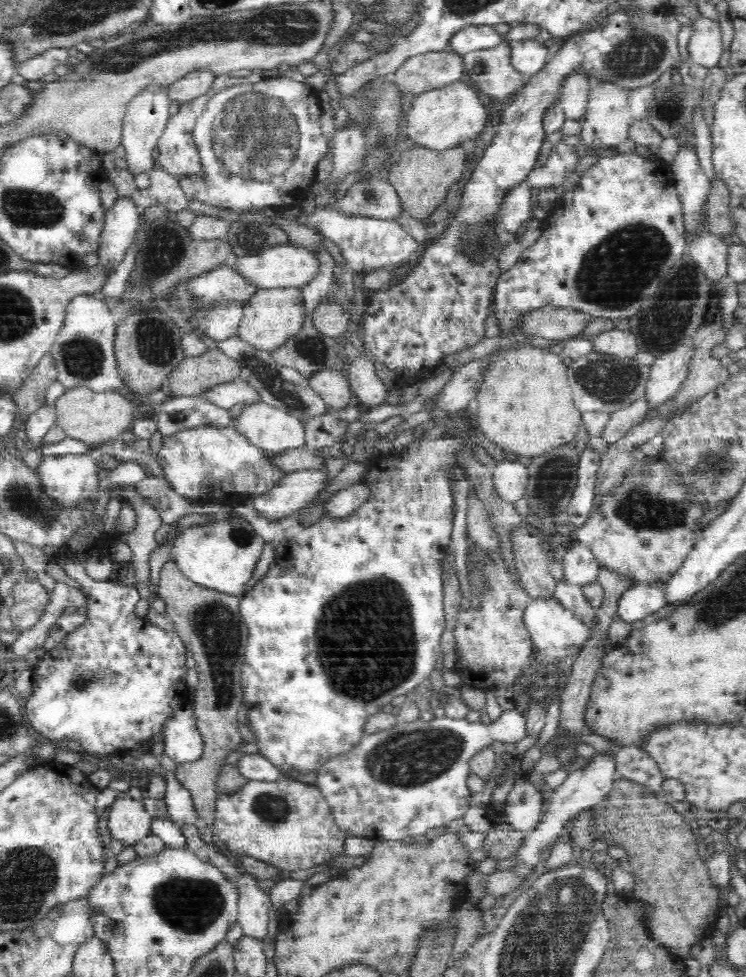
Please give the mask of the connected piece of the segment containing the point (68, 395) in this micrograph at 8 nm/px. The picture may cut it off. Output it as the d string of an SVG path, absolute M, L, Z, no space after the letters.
M84 386L67 389L55 402L56 423L70 438L82 440L87 445L119 440L125 430L131 429L134 404L129 396L120 390L100 391Z

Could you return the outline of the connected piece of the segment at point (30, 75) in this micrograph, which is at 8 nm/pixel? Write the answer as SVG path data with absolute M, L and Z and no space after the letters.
M54 48L15 66L15 73L28 81L36 81L53 73L54 68L68 65L68 58L73 52L70 49Z

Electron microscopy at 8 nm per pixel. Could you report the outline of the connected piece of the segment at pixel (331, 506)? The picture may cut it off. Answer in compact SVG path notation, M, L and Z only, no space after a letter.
M360 483L329 495L323 501L325 516L337 519L351 515L367 499L368 493L367 486Z

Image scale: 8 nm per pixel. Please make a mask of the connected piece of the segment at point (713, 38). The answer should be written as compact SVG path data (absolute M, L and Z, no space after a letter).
M700 16L692 22L692 29L688 43L691 61L708 68L723 64L726 56L718 21Z

